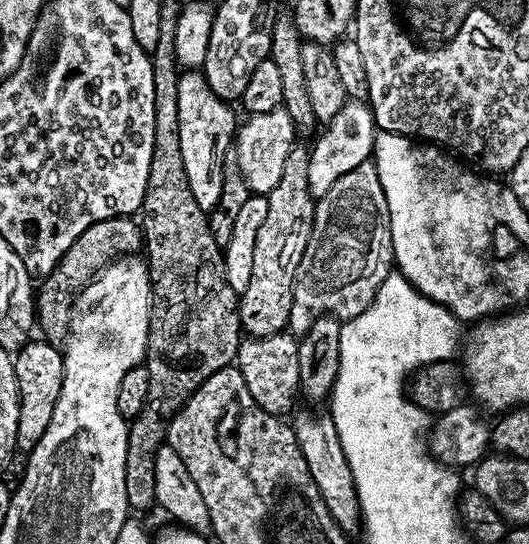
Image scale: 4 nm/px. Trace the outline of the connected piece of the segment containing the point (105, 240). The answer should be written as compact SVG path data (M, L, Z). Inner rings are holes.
M129 216L105 218L101 222L93 222L93 226L89 226L85 230L81 230L77 242L73 242L73 246L69 246L69 250L65 250L65 254L59 260L59 265L48 276L42 277L40 284L43 285L40 288L38 285L35 298L35 318L38 331L43 331L40 332L42 339L49 344L62 345L66 341L71 327L71 305L80 290L90 280L94 280L108 264L138 253L143 247L143 229Z

